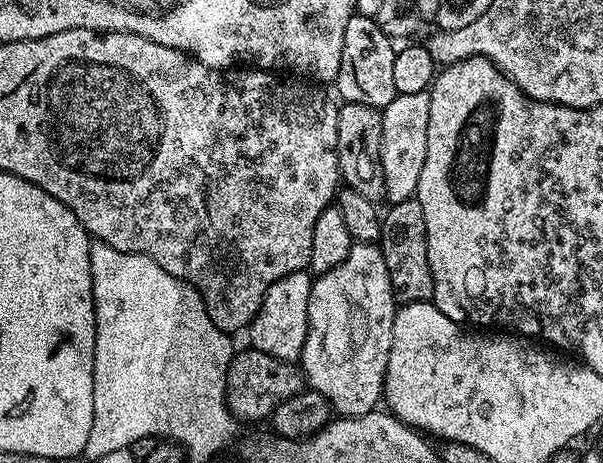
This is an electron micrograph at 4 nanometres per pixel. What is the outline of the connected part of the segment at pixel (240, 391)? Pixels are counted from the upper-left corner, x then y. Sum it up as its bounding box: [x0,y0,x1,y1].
[226,346,304,421]

